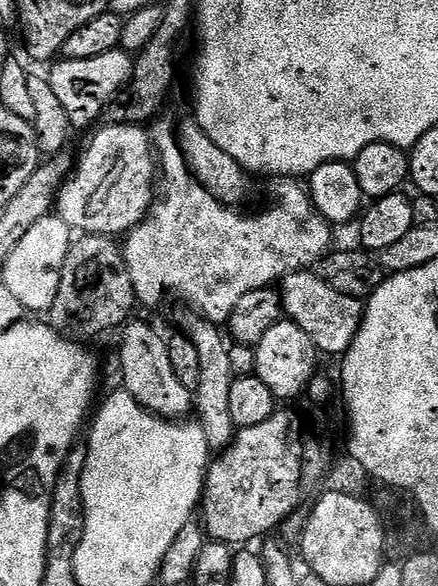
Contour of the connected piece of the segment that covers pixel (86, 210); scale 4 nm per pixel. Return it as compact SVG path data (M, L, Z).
M135 125L104 126L94 130L91 142L84 147L83 154L78 154L71 176L63 182L57 198L57 216L83 235L126 235L145 220L157 197L153 137L146 133L146 128Z

